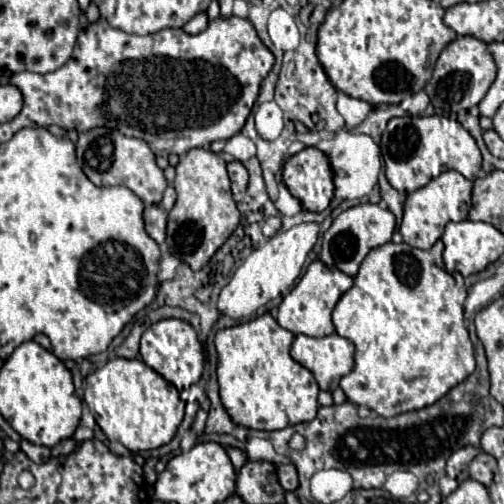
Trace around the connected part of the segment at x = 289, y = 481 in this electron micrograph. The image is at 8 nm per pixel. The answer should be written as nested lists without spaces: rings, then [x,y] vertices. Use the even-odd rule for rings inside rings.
[[[275,462],[275,470],[277,470],[279,484],[285,490],[295,490],[297,488],[297,470],[295,470],[293,464],[277,464]]]

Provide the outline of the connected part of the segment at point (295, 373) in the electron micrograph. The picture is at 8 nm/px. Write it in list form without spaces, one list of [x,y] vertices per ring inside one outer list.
[[[271,314],[219,330],[215,336],[217,380],[221,402],[229,418],[243,428],[279,430],[309,422],[319,410],[319,386],[313,374],[289,356],[293,334],[277,324]]]

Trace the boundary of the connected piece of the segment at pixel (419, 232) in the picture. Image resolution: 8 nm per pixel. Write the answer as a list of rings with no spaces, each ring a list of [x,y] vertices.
[[[455,170],[443,172],[439,178],[433,178],[425,188],[409,192],[405,200],[405,214],[399,232],[403,234],[403,240],[413,248],[431,248],[443,234],[445,226],[449,222],[463,222],[467,220],[469,206],[471,206],[471,188],[473,182],[463,178]]]

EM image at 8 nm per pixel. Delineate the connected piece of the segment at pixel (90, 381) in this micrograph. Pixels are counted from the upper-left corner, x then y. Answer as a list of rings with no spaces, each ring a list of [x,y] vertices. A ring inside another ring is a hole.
[[[113,358],[89,374],[84,383],[87,390],[83,402],[93,412],[99,428],[111,442],[119,442],[131,452],[169,444],[183,420],[185,402],[179,398],[177,388],[141,360]]]

